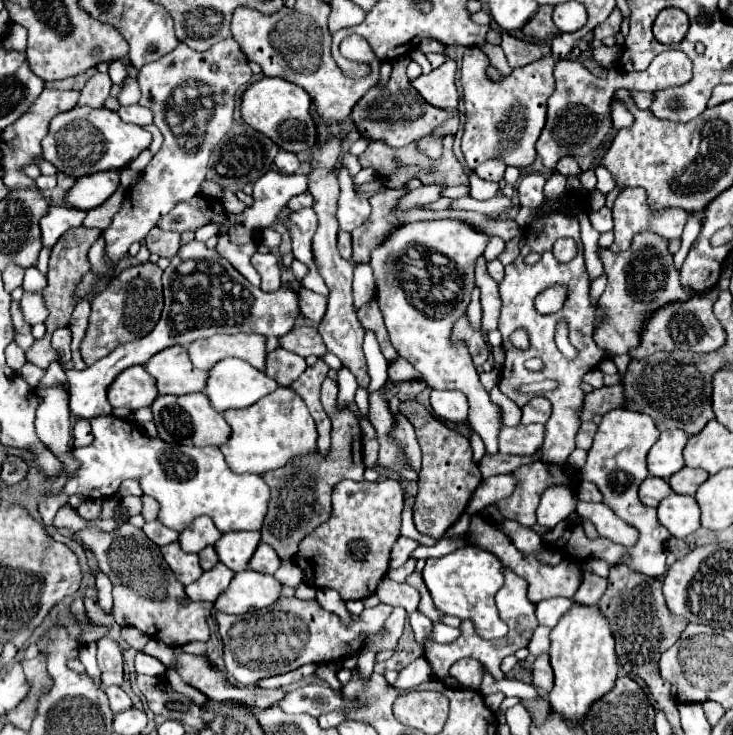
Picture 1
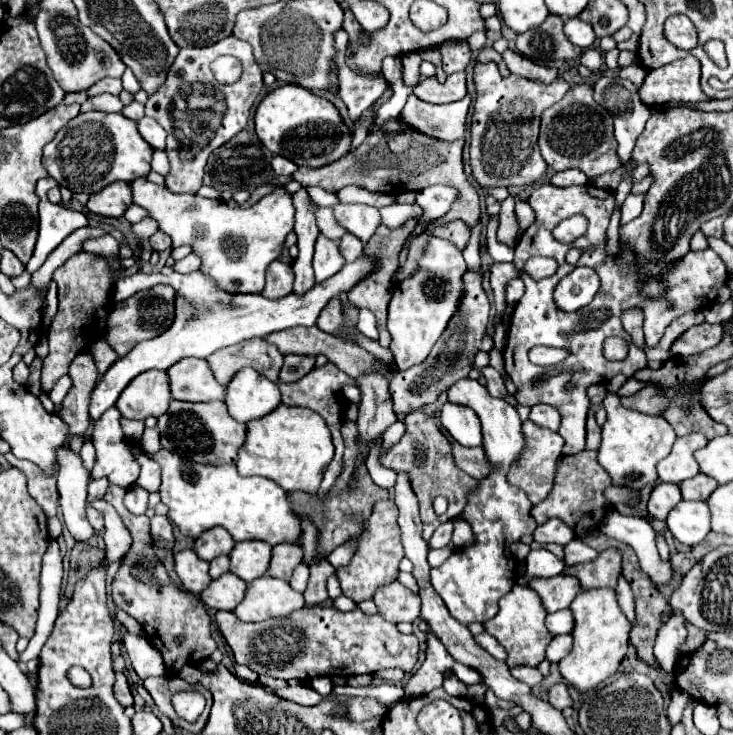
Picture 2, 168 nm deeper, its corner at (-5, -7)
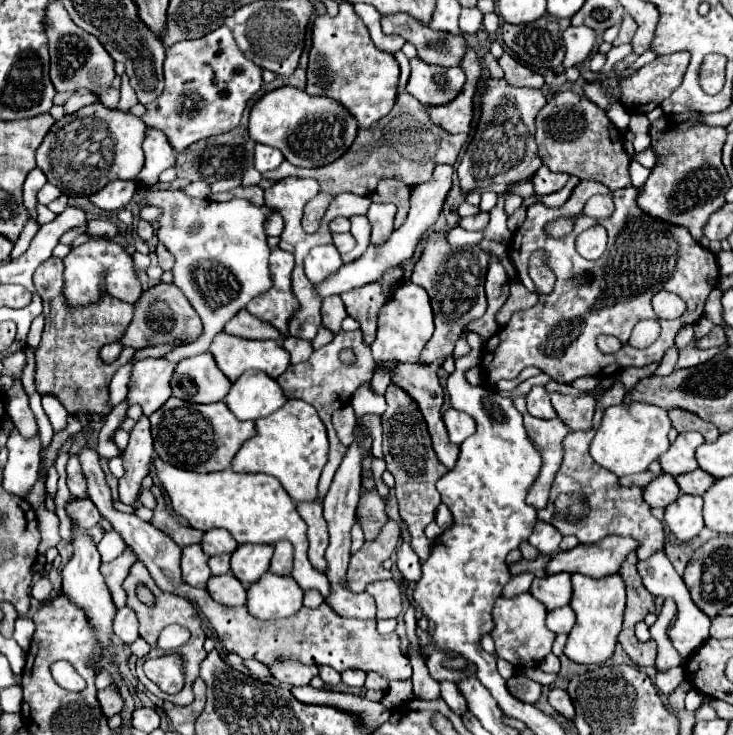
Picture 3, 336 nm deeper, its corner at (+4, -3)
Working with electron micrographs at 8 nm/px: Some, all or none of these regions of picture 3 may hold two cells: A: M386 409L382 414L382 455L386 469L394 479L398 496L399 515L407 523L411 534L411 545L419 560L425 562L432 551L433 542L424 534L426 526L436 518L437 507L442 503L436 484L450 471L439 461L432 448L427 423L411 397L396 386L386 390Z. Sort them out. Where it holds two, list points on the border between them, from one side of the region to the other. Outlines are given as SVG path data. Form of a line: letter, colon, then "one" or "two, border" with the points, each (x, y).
A: one

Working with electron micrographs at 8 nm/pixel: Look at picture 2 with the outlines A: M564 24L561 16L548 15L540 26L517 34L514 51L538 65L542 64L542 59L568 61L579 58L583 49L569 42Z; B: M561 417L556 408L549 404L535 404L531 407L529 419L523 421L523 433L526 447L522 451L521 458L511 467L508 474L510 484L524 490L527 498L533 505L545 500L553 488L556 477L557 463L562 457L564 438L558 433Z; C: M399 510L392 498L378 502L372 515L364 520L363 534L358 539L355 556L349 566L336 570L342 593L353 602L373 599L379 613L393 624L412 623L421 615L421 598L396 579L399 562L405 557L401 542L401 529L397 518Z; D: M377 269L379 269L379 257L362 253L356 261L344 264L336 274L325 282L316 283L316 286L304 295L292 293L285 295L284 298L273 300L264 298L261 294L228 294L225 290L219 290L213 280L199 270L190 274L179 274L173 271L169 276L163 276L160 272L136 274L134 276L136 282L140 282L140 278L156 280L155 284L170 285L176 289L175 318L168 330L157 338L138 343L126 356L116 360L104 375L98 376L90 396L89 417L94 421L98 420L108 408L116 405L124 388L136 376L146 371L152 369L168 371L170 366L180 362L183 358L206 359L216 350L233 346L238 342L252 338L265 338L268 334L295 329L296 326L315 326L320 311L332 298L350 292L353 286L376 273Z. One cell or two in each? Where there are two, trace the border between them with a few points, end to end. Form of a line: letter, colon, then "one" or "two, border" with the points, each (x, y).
A: one
B: two, border (529, 419), (542, 427), (548, 427), (557, 431)
C: two, border (396, 581), (383, 584), (373, 594), (373, 598)
D: one

